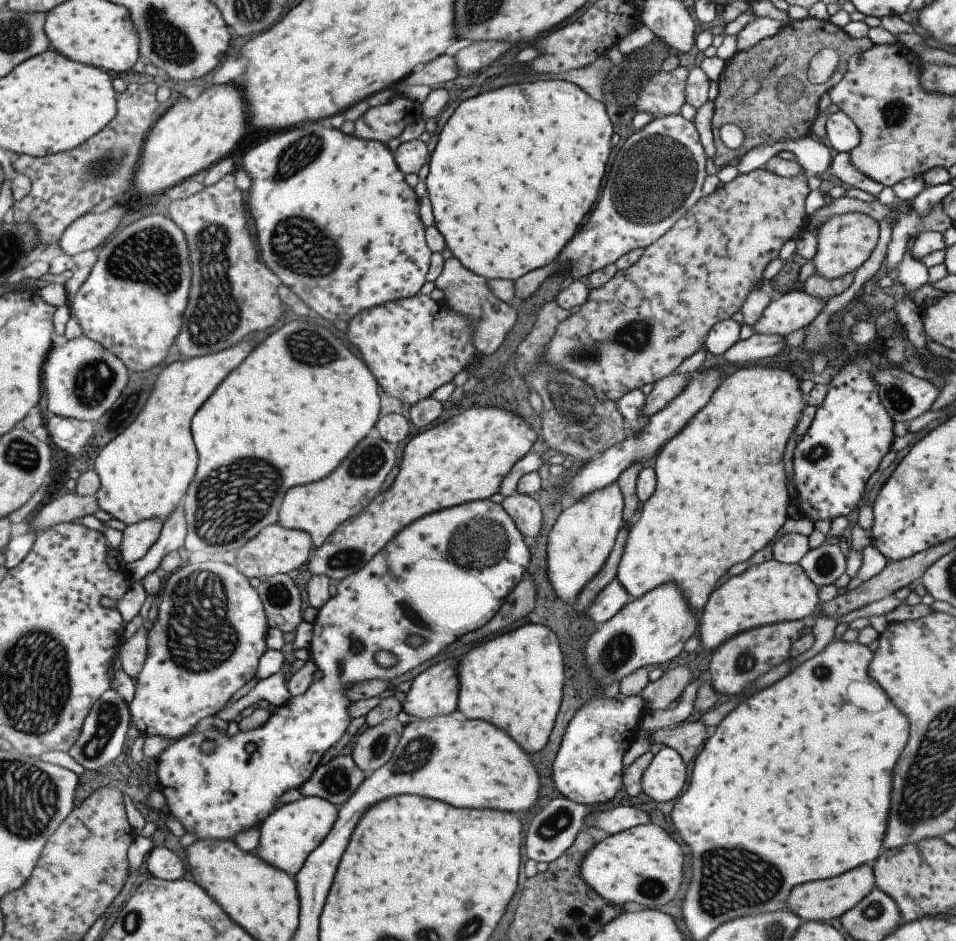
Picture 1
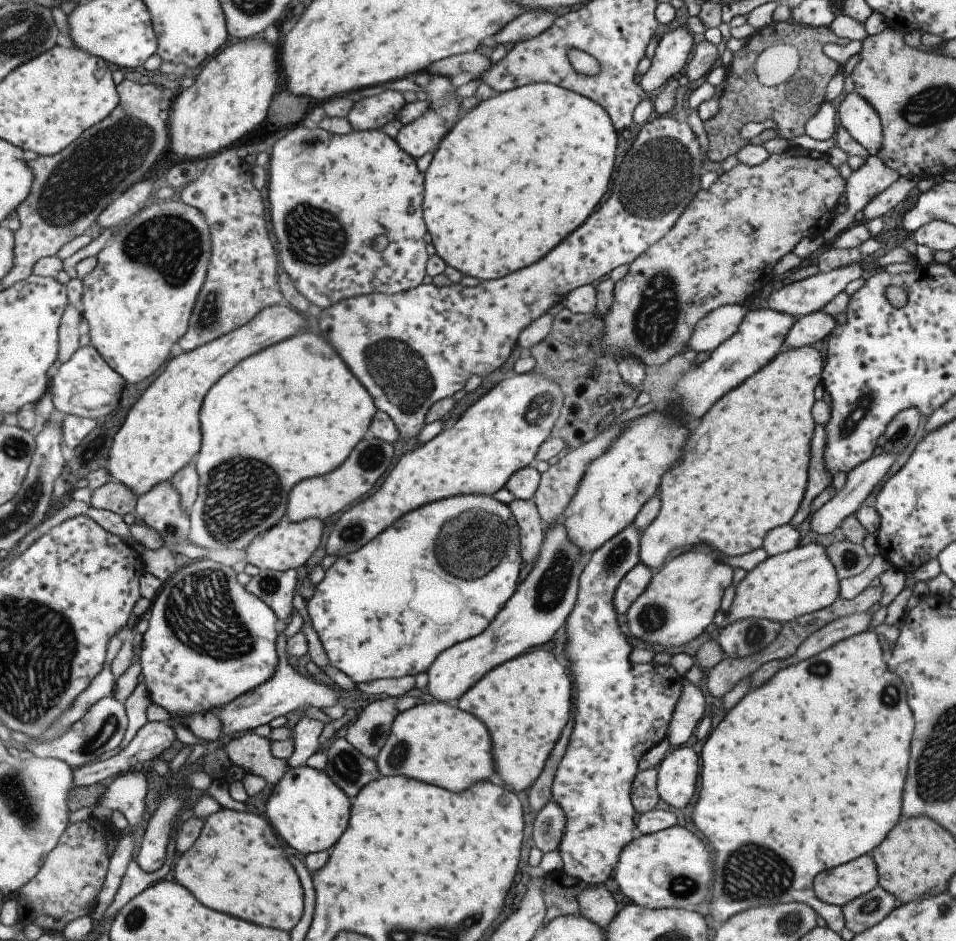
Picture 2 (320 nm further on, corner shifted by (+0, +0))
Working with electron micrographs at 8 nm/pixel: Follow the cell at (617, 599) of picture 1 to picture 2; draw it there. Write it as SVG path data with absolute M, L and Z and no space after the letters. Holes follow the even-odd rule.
M641 562L625 574L615 587L612 600L617 614L626 612L633 601L645 590L651 577L651 571Z

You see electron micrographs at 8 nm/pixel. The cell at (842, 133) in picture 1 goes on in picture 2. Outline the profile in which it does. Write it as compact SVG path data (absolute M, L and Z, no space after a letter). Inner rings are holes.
M847 94L837 100L835 115L839 126L867 150L869 155L876 155L881 144L881 125L875 112L861 96Z

